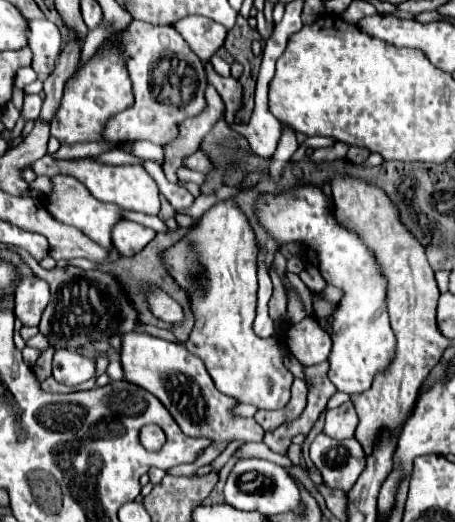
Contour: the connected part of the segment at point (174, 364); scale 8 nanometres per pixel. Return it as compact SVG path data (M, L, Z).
M131 331L121 339L121 367L125 381L143 387L153 393L173 415L177 425L185 435L191 437L209 437L213 443L219 441L261 441L263 429L255 419L233 417L231 409L237 405L235 399L221 395L215 389L203 361L189 353L185 345L163 341L147 333Z

